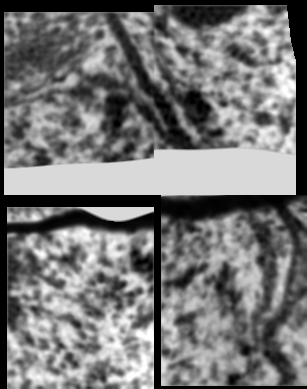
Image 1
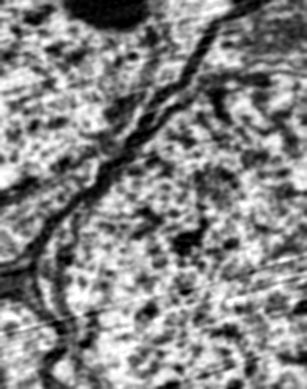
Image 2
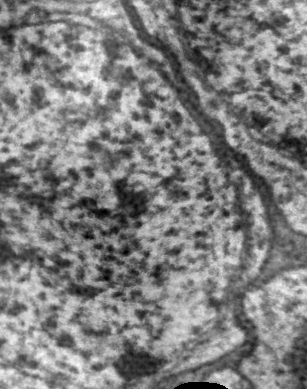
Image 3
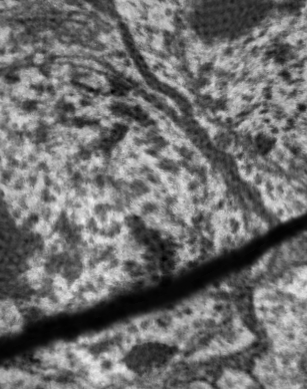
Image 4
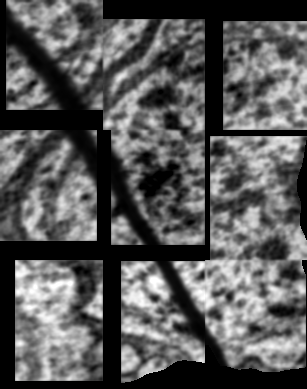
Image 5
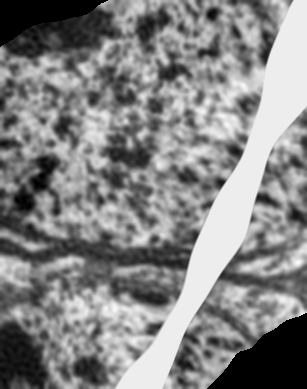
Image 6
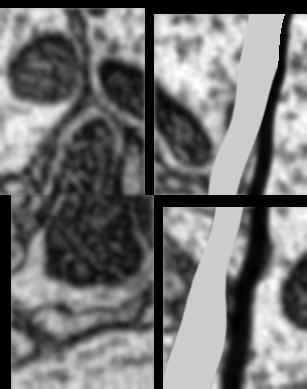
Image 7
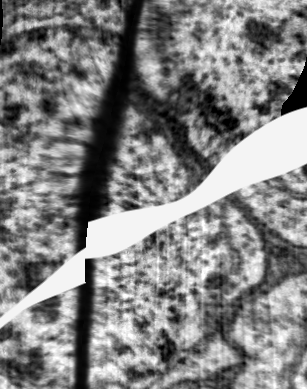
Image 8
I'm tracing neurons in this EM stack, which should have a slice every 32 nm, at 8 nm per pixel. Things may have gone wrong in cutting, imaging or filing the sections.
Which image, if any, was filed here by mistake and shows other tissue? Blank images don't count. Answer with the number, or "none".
7

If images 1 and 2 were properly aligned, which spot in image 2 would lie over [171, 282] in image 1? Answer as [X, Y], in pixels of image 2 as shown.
[159, 277]

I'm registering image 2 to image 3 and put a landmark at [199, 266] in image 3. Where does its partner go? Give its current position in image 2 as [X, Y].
[107, 306]

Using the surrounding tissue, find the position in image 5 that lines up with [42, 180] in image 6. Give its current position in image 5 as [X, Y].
[171, 123]

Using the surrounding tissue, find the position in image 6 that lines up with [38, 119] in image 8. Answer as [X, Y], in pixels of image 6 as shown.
[14, 113]

